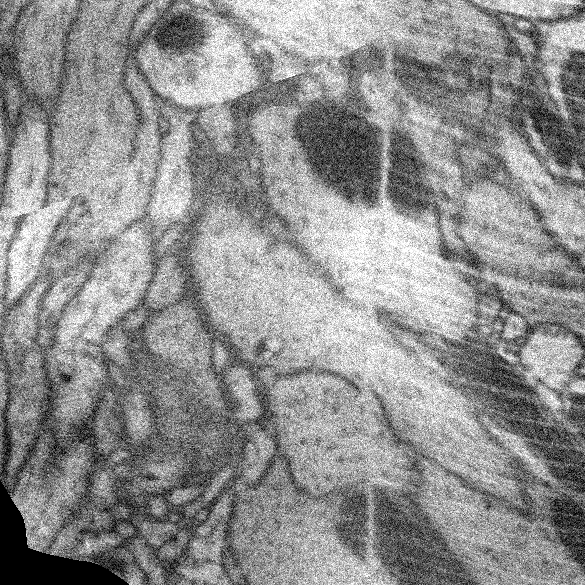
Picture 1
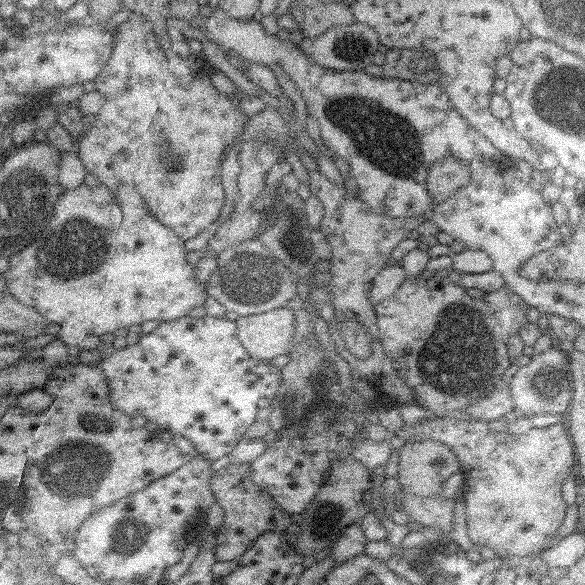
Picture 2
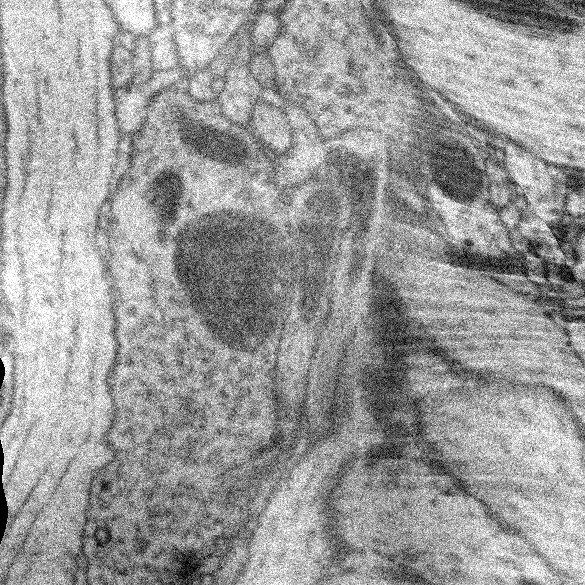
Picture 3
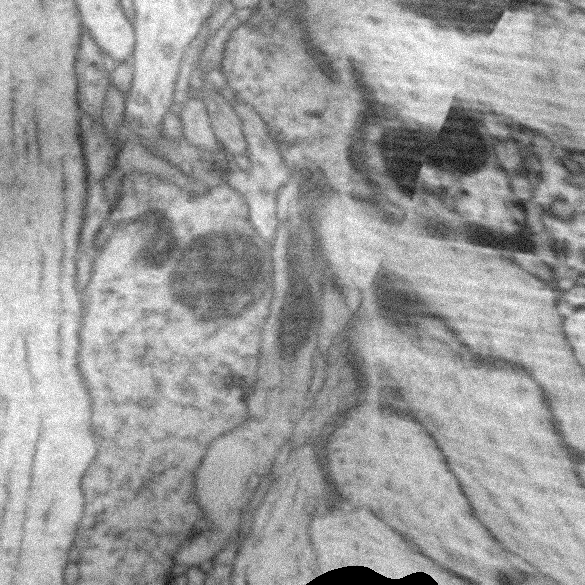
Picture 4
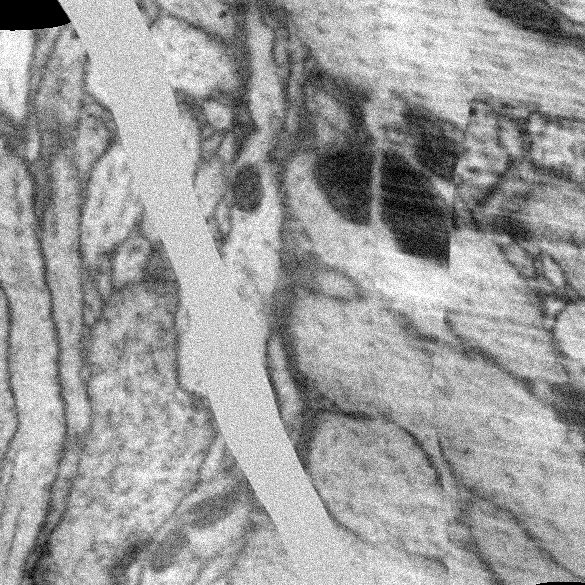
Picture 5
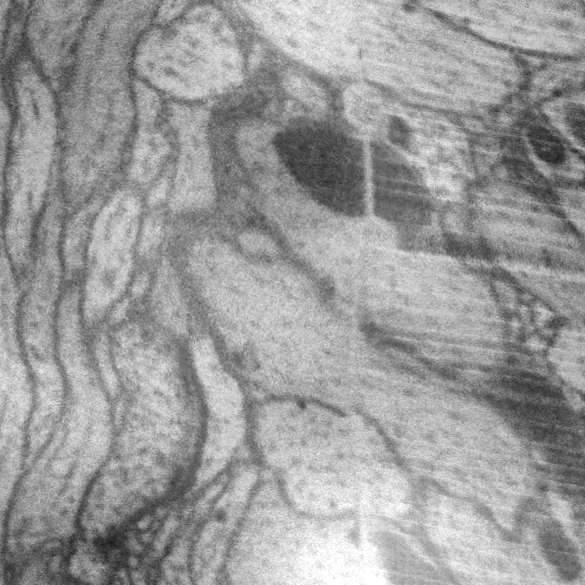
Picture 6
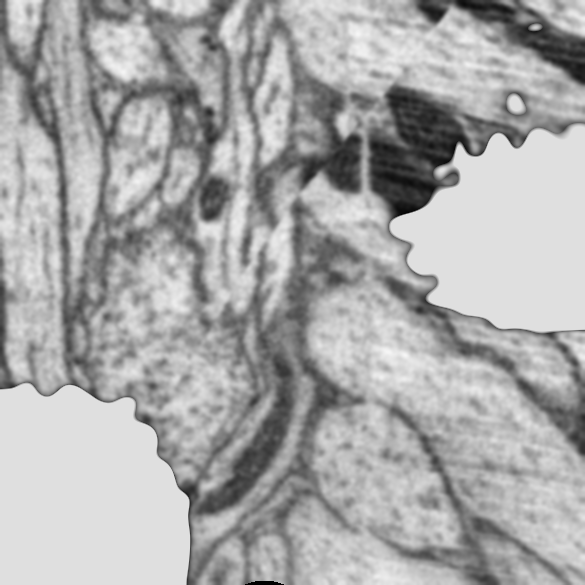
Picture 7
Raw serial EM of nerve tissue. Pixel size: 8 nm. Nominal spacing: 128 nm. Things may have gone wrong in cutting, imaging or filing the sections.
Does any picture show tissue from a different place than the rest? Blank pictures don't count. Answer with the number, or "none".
2

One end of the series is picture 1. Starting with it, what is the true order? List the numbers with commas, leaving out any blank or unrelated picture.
1, 6, 5, 7, 4, 3

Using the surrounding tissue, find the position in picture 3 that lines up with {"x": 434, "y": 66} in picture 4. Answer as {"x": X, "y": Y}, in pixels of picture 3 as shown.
{"x": 445, "y": 34}

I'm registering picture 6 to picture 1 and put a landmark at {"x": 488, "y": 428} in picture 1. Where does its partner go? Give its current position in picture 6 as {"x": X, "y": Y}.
{"x": 491, "y": 434}

